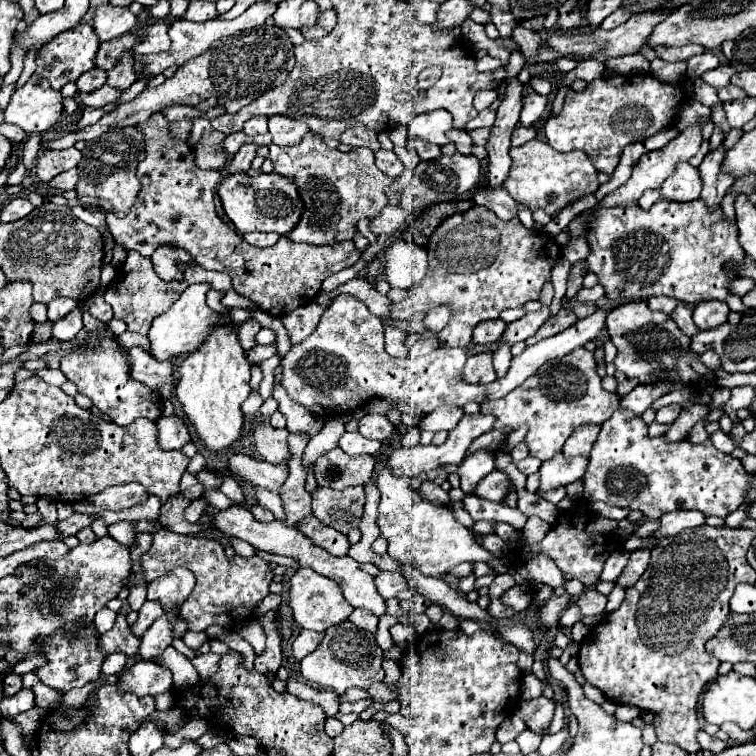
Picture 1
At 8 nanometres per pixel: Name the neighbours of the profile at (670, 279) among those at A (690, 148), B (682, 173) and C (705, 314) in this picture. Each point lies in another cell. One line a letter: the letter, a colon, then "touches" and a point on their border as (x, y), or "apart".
A: touches (618, 204)
B: touches (678, 200)
C: touches (714, 299)

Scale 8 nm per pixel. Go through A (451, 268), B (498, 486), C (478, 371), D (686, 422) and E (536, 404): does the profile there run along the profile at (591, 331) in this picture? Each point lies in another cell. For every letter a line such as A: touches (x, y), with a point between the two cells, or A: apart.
A: touches (449, 347)
B: apart
C: touches (471, 383)
D: apart
E: touches (533, 374)

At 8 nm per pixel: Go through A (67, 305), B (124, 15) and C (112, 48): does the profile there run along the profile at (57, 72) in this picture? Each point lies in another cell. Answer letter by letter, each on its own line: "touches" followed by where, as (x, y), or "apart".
A: apart
B: touches (95, 33)
C: touches (96, 54)

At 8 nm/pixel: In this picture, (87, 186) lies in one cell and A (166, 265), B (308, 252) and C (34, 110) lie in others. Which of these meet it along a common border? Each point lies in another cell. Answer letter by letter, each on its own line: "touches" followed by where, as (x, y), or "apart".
A: apart
B: touches (136, 177)
C: apart

